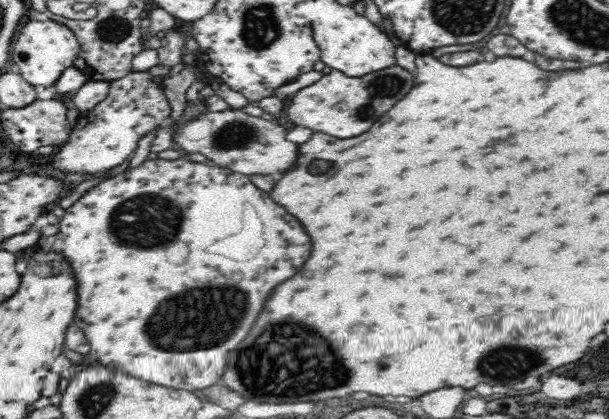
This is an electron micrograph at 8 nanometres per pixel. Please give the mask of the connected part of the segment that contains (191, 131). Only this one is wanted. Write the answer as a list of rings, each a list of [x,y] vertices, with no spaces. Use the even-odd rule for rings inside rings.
[[[242,110],[205,112],[193,119],[179,122],[173,129],[173,143],[189,154],[201,153],[210,163],[227,167],[243,175],[269,175],[273,171],[287,171],[297,161],[297,145],[287,141],[287,131],[281,125],[260,117],[253,117]]]

